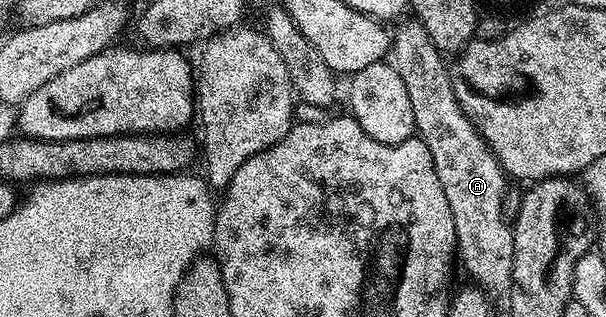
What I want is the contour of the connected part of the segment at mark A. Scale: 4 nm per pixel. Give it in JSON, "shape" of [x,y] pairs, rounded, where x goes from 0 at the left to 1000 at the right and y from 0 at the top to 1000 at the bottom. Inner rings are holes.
{"shape":[[[688,57],[677,60],[667,60],[667,76],[649,101],[642,177],[675,290],[682,363],[686,372],[685,413],[715,486],[715,524],[721,536],[721,562],[728,562],[728,599],[734,599],[734,637],[741,637],[741,662],[748,675],[756,817],[757,808],[764,817],[772,858],[787,880],[782,886],[795,893],[797,918],[812,950],[842,950],[847,918],[843,868],[850,811],[850,735],[840,694],[830,685],[830,628],[837,618],[840,558],[823,517],[817,479],[799,448],[782,379],[772,372],[751,306],[748,240],[741,224],[741,202],[731,192],[736,189],[733,167],[726,164],[724,148],[708,120],[696,69]]]}

